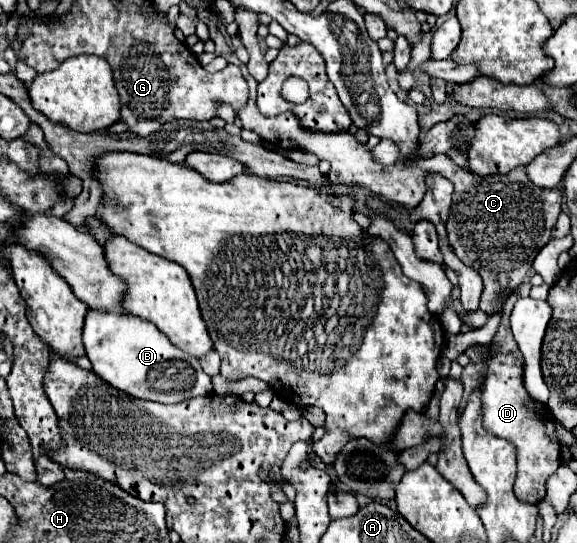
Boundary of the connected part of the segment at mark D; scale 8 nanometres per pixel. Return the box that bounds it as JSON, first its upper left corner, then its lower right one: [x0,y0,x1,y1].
[481,355,561,503]

